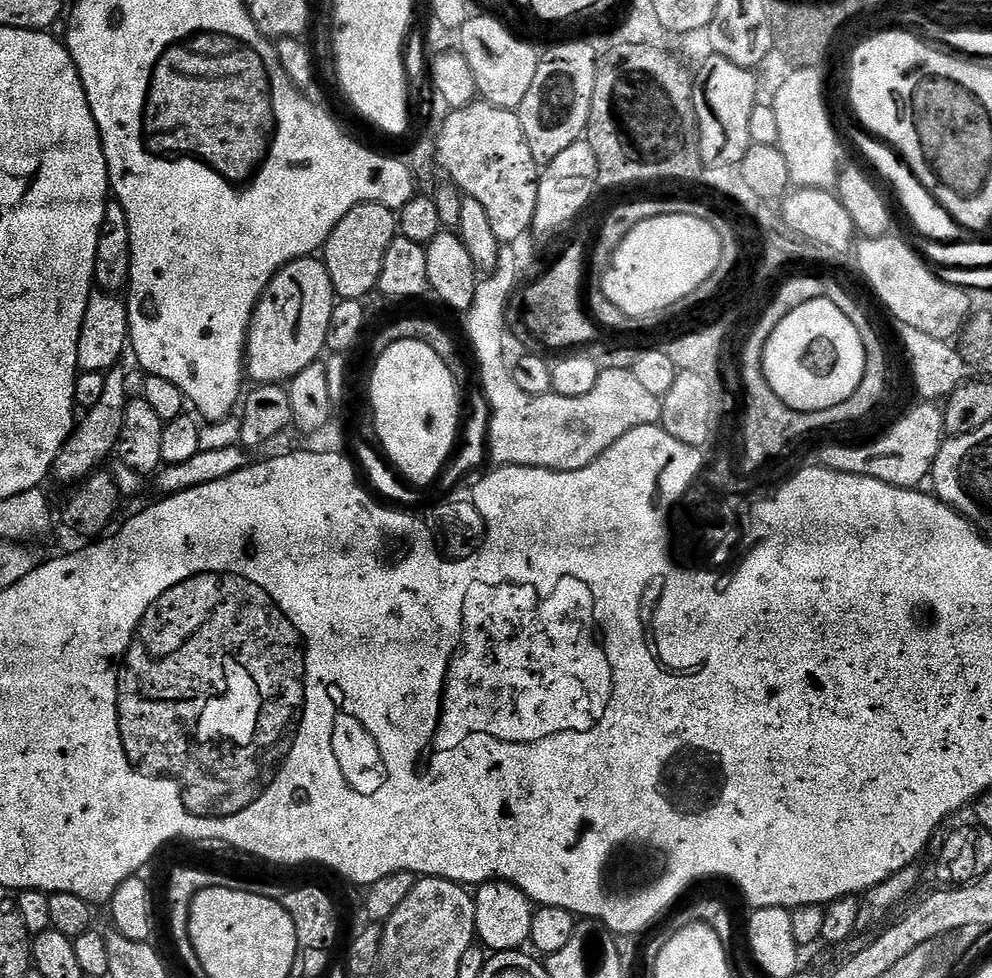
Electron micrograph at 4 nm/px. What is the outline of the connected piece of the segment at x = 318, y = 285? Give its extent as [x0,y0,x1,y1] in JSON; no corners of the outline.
[246,256,338,385]

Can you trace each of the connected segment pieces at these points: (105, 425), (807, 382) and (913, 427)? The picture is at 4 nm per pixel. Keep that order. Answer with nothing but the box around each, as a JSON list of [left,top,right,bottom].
[[54,366,129,485],[763,298,866,413],[819,402,946,489]]

